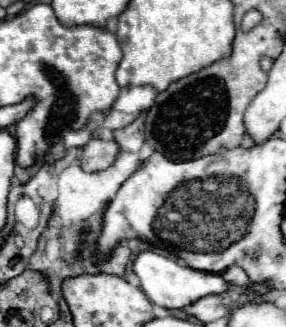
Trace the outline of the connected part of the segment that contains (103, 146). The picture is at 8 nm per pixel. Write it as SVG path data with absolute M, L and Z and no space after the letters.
M91 138L83 148L81 148L81 168L85 172L97 172L115 162L119 154L119 146L115 140L101 140L101 138Z

